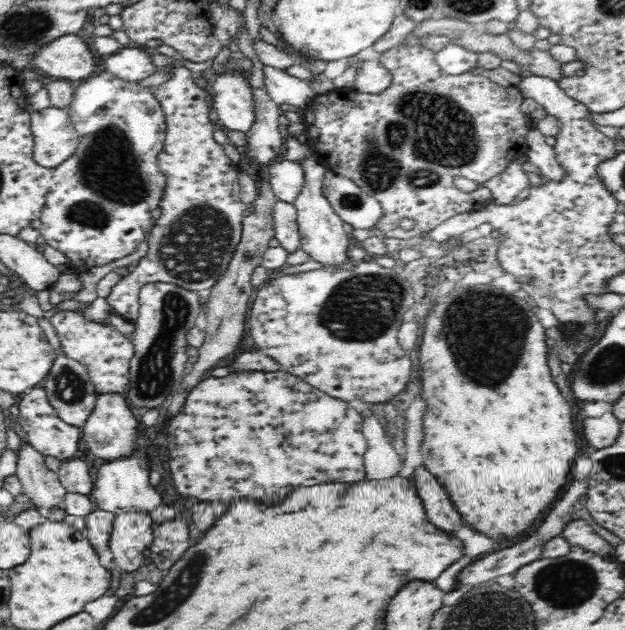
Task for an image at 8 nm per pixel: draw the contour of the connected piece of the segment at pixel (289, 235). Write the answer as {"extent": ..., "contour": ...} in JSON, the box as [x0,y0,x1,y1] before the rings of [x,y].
{"extent":[272,201,300,253],"contour":[[[279,201],[272,211],[274,221],[274,237],[289,253],[300,249],[300,235],[298,232],[297,210],[294,203]]]}

